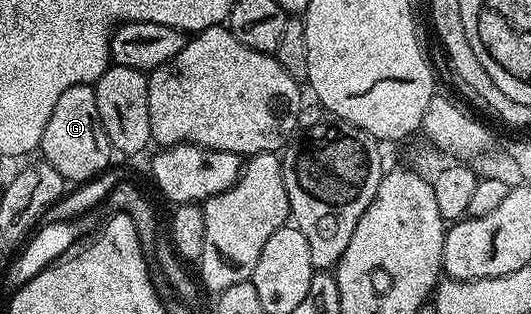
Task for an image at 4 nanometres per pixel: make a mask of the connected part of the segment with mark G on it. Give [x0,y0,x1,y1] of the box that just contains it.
[39,85,111,183]

